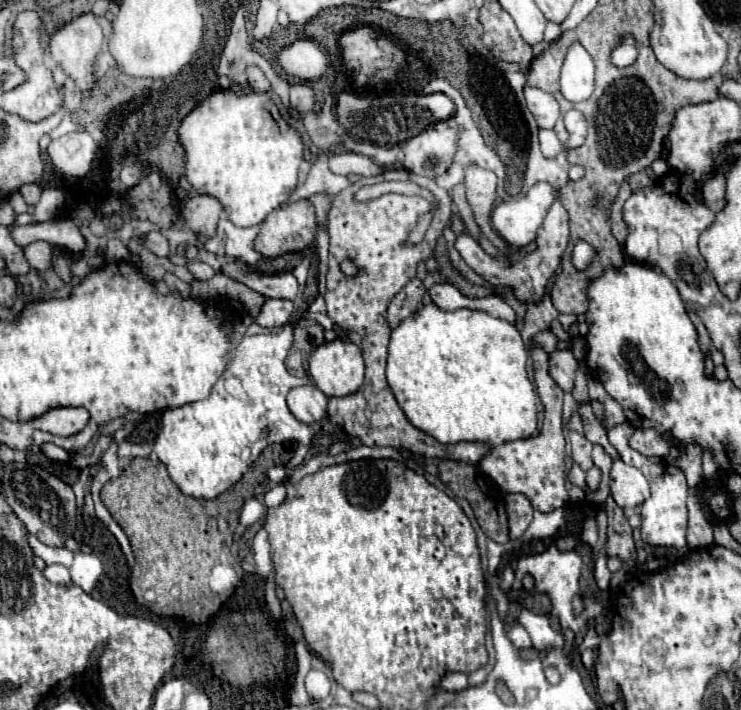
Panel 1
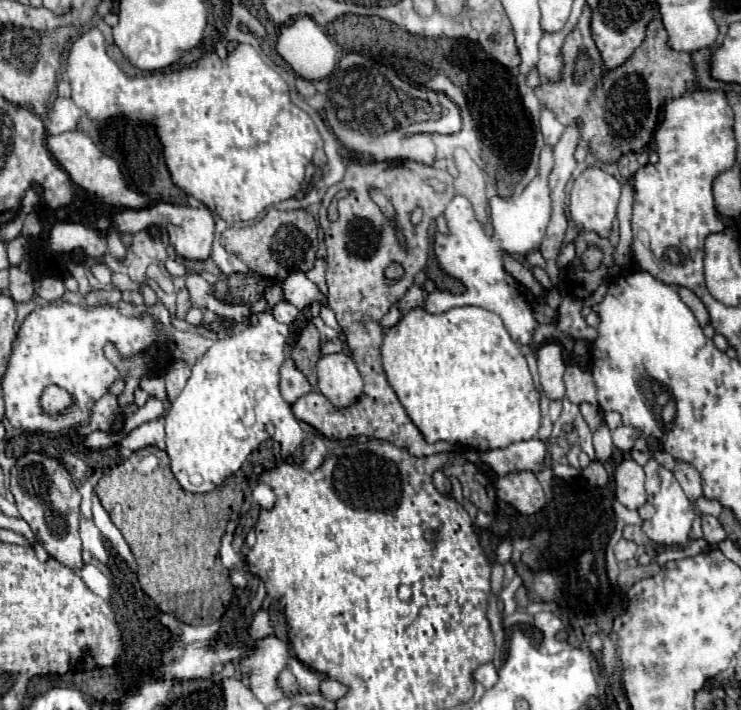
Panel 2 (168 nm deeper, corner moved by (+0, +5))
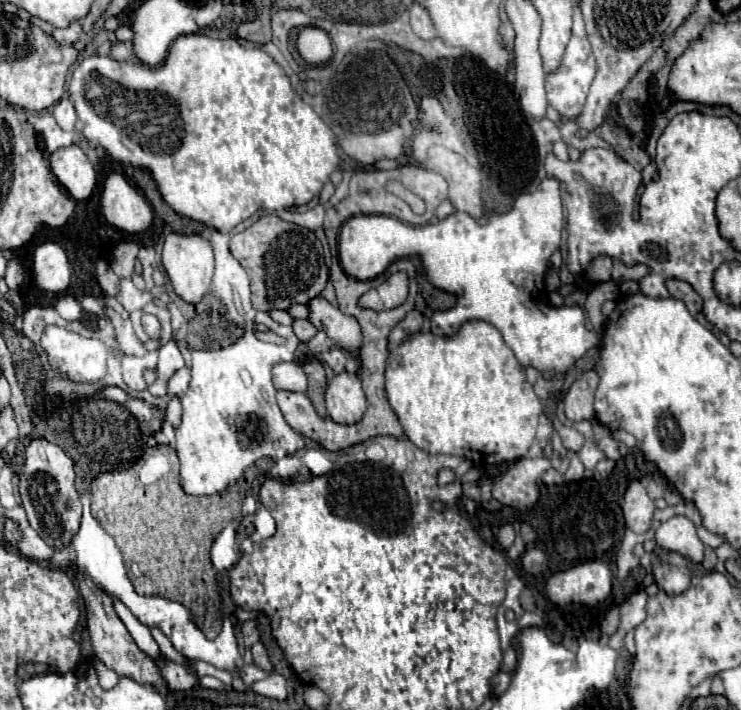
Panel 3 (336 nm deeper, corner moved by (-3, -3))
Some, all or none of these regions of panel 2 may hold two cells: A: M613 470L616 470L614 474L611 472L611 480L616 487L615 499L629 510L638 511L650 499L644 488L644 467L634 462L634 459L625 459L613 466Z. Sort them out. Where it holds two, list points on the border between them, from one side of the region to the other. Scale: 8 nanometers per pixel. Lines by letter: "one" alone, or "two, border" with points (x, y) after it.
A: one

